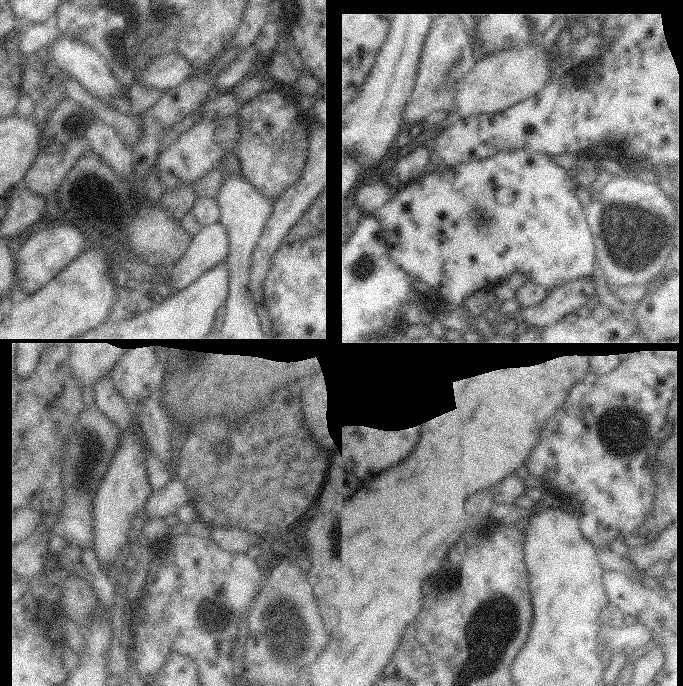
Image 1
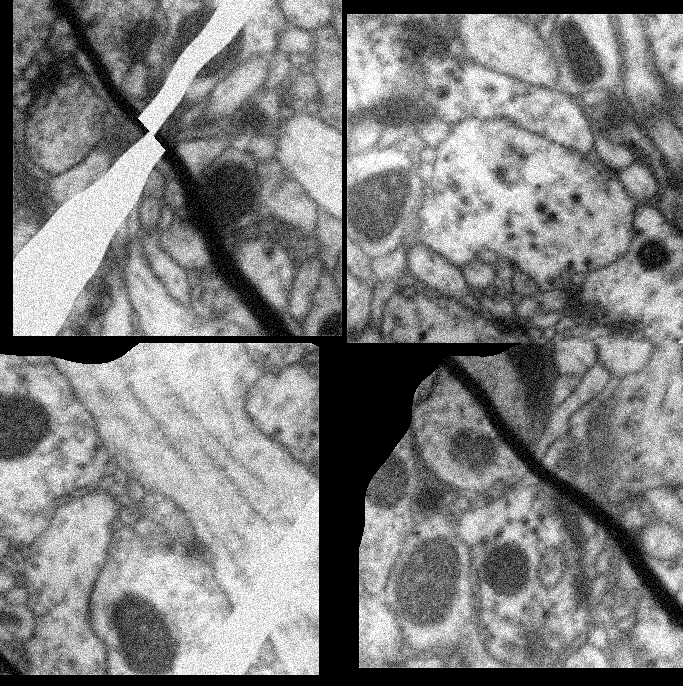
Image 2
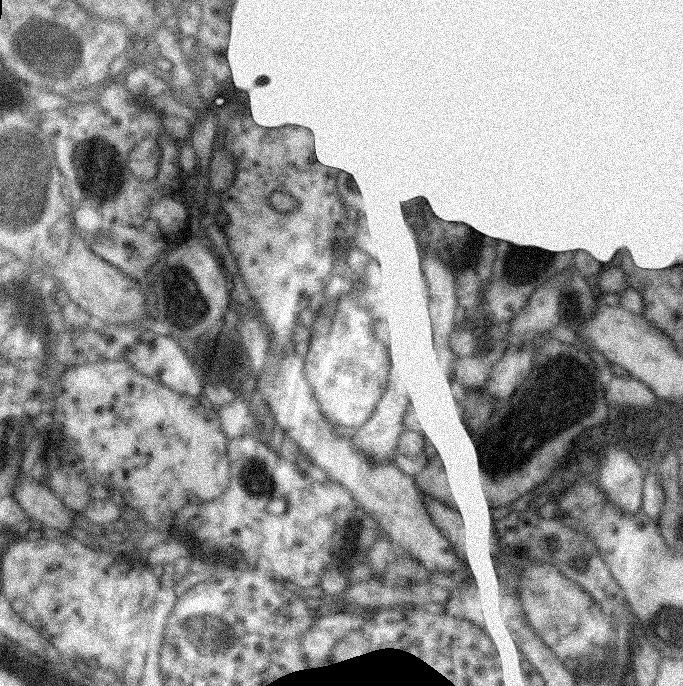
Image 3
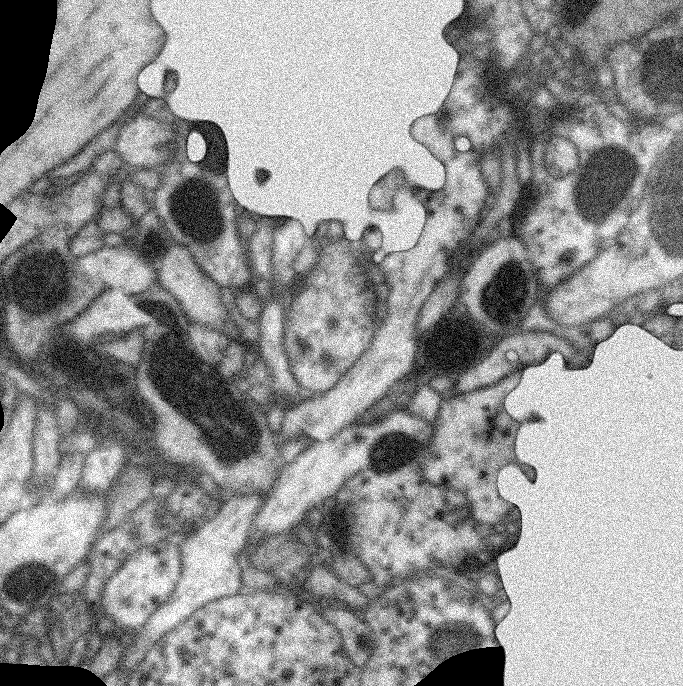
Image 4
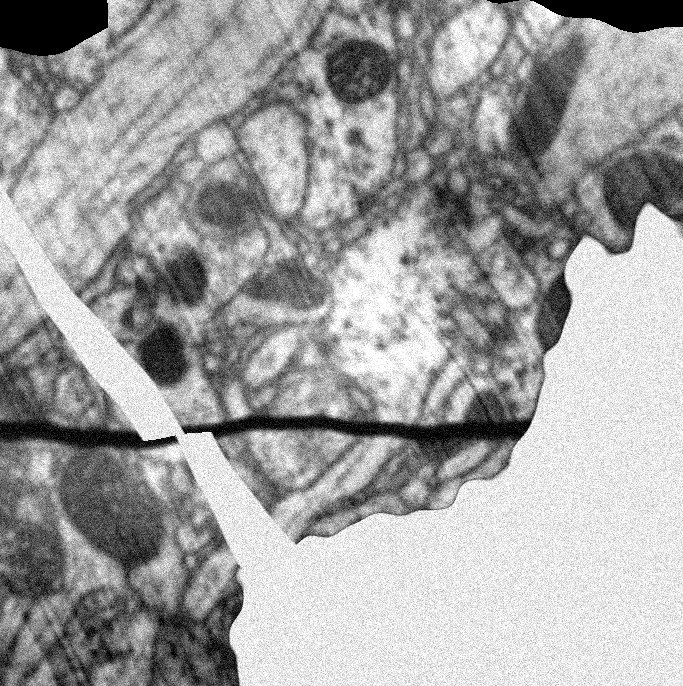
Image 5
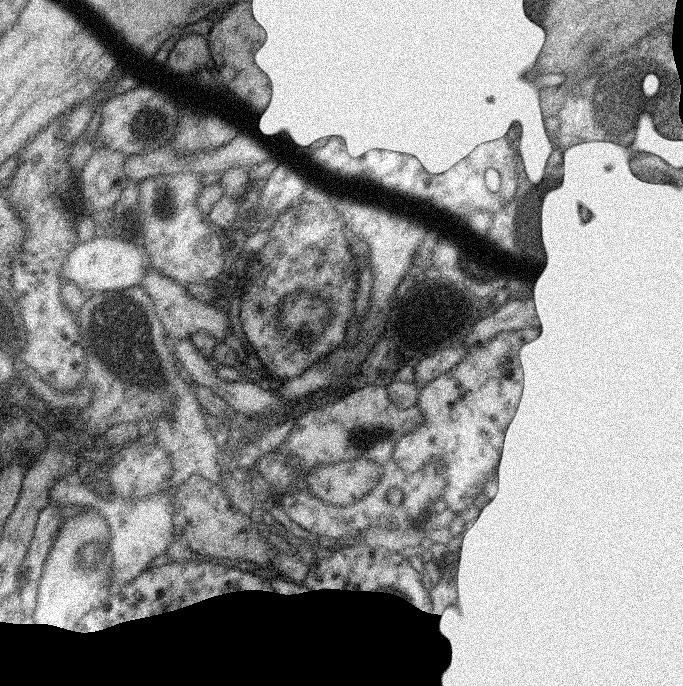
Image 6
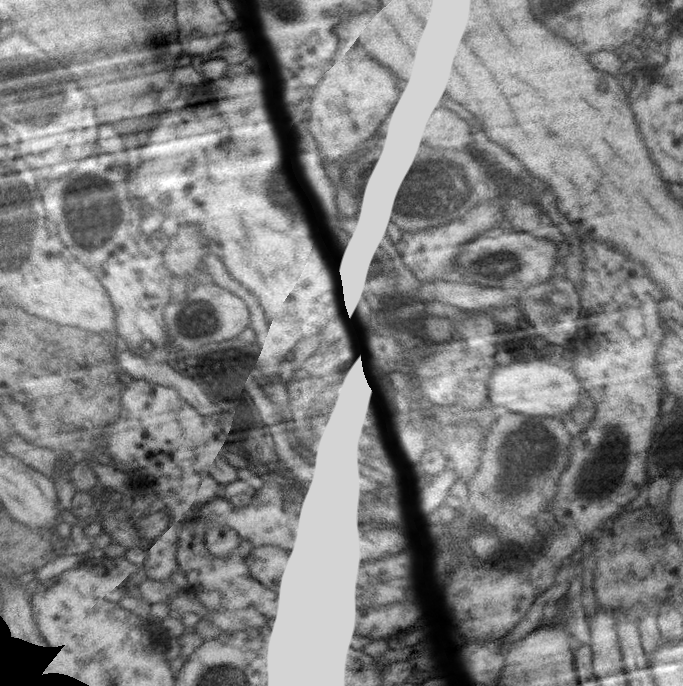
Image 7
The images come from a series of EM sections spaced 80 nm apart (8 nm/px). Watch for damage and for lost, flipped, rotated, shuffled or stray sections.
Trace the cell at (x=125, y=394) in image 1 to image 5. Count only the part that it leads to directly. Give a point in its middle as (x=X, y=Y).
(x=539, y=15)

